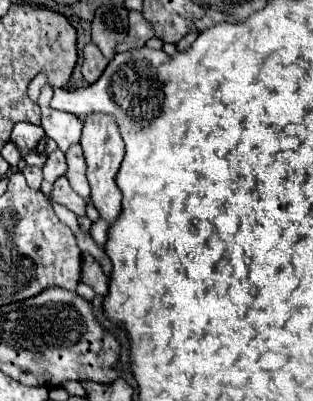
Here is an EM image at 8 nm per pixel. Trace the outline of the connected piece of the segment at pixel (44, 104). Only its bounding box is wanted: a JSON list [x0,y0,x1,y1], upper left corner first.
[38,86,82,152]

